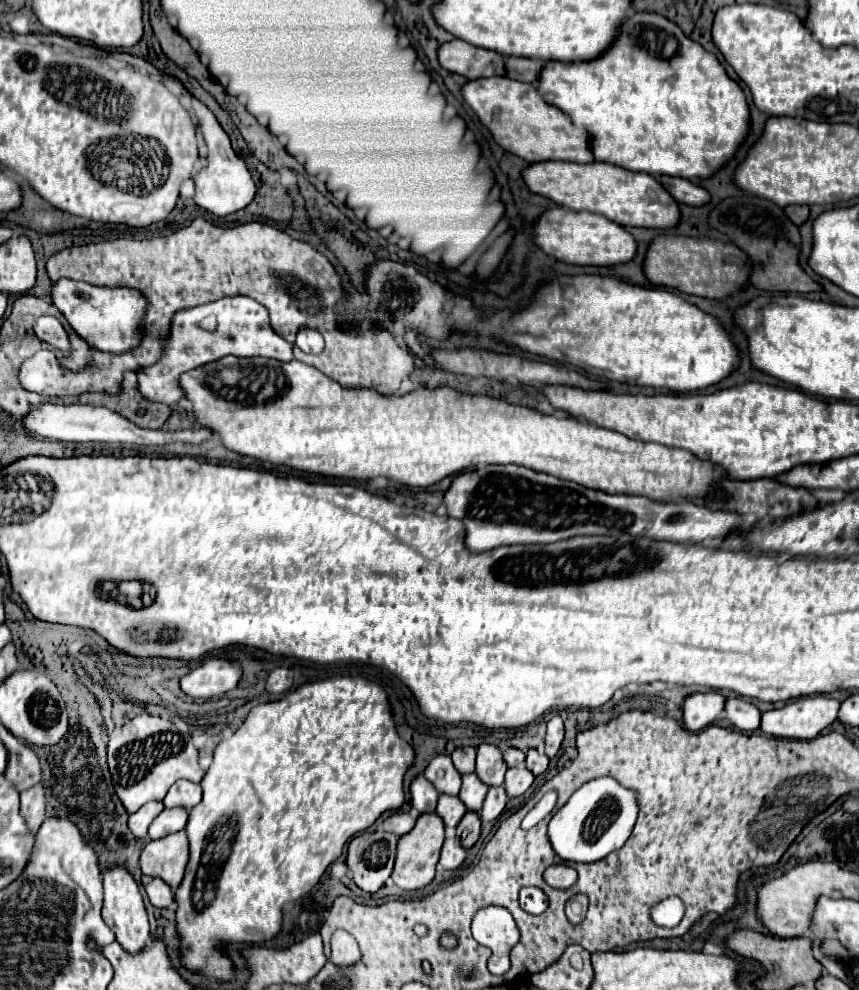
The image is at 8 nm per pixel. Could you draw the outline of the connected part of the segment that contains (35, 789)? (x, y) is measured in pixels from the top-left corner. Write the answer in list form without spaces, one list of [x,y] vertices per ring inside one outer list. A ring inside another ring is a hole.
[[[33,785],[21,793],[21,815],[25,817],[29,829],[37,831],[45,819],[45,787]]]

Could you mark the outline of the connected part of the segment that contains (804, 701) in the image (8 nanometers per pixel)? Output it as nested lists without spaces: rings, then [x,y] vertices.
[[[801,697],[781,709],[763,713],[761,731],[781,739],[813,739],[837,719],[841,703],[831,697]]]

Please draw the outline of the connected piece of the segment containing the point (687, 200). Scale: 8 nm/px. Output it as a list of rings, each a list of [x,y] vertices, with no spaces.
[[[659,177],[659,181],[665,185],[665,189],[679,201],[685,205],[693,205],[693,207],[703,207],[711,201],[711,195],[707,193],[707,189],[703,189],[701,185],[689,181],[689,179],[681,179],[681,177]]]

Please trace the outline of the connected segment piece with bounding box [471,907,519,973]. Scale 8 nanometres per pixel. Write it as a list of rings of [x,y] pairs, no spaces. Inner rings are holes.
[[[485,907],[477,911],[471,933],[479,945],[493,951],[491,973],[505,973],[509,969],[509,951],[519,941],[519,929],[503,929],[503,907]]]

